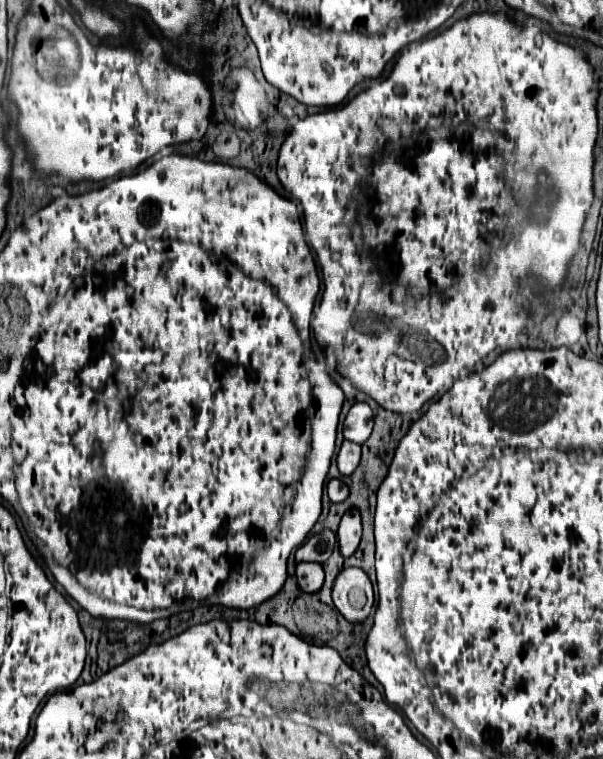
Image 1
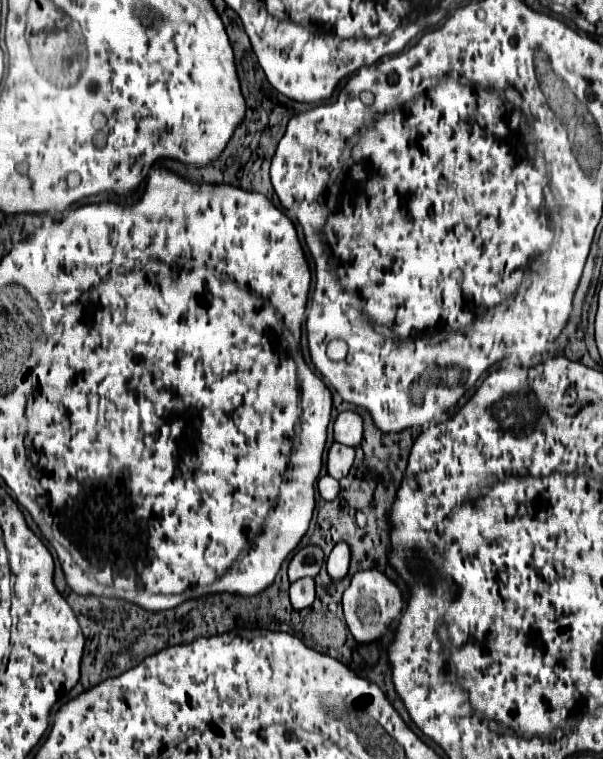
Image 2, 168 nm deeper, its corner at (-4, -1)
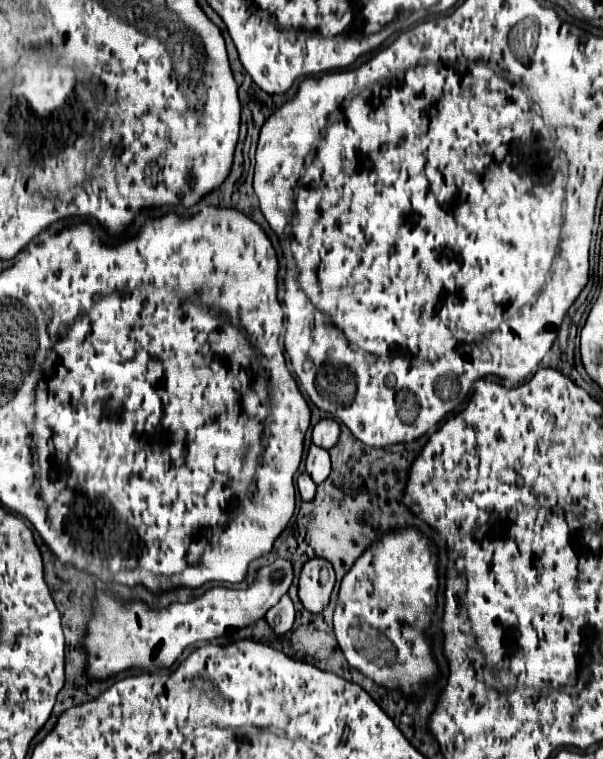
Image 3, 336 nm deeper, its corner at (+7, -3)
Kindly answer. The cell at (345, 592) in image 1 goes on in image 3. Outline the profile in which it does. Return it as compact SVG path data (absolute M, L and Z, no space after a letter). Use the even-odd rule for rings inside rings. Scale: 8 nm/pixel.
M407 528L387 532L387 536L375 542L343 578L335 606L335 638L349 666L357 668L377 684L387 688L401 688L405 694L415 694L421 690L423 682L433 680L437 674L437 664L423 632L427 630L429 616L435 612L437 586L437 550L417 530Z

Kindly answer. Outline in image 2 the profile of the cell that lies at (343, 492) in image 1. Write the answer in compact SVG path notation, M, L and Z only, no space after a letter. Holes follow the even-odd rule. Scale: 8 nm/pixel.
M322 476L322 478L318 480L318 492L320 492L320 496L322 496L324 500L334 500L334 498L338 496L338 490L340 490L338 480L334 480L334 478L330 478L330 476Z

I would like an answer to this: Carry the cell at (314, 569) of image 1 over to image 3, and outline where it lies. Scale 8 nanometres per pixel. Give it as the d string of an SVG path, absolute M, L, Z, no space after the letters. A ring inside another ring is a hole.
M283 594L281 600L265 614L265 618L275 628L277 634L289 632L293 626L293 620L295 620L295 606L293 606L293 600L289 598L289 594Z

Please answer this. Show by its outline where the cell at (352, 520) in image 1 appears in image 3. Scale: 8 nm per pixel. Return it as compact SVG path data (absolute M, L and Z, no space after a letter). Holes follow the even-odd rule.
M313 558L303 566L299 578L299 598L309 612L317 614L327 606L333 586L335 586L335 570L331 568L329 560Z

